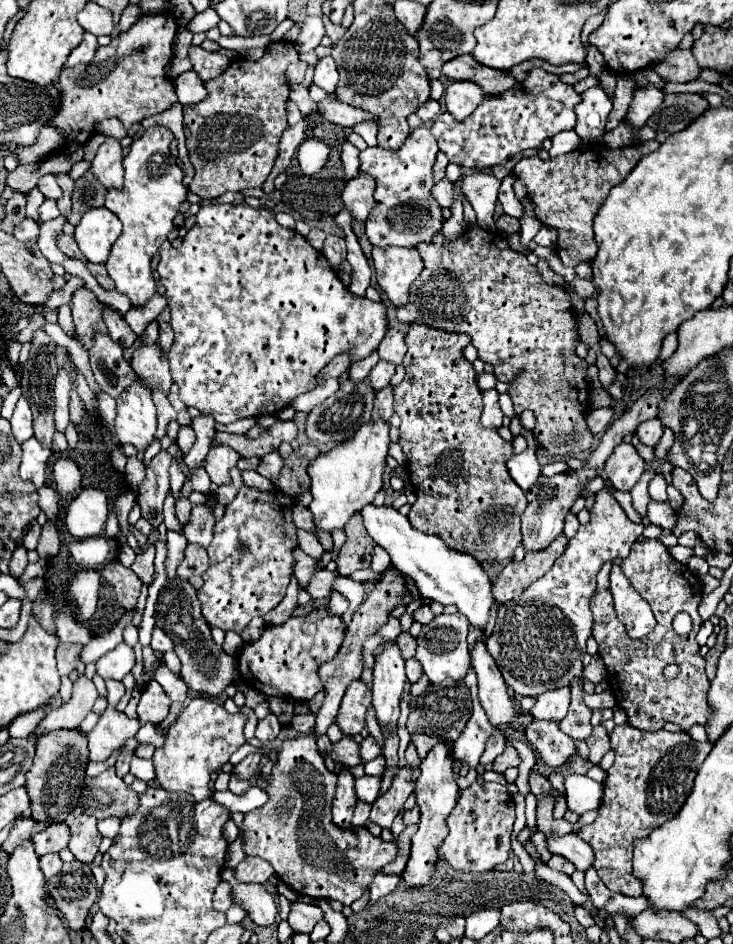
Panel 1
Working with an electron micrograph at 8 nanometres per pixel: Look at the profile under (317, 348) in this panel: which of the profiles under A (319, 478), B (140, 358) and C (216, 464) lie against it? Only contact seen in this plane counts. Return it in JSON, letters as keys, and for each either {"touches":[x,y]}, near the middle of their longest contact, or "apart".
{"A":"apart","B":{"touches":[169,370]},"C":"apart"}

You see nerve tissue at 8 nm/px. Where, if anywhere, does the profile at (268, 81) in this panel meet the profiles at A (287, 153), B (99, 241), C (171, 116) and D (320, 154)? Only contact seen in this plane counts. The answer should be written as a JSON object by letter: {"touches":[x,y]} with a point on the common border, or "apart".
{"A":{"touches":[275,157]},"B":"apart","C":{"touches":[186,146]},"D":"apart"}

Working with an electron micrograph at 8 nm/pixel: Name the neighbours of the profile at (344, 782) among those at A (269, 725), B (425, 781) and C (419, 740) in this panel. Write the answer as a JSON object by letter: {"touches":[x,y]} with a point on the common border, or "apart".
{"A":"apart","B":"apart","C":"apart"}

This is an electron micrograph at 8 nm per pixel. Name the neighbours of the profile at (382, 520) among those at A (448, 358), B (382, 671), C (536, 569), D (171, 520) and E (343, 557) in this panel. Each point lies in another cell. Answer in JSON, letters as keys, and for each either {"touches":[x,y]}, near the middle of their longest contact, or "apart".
{"A":{"touches":[442,541]},"B":"apart","C":{"touches":[492,594]},"D":"apart","E":{"touches":[366,528]}}

